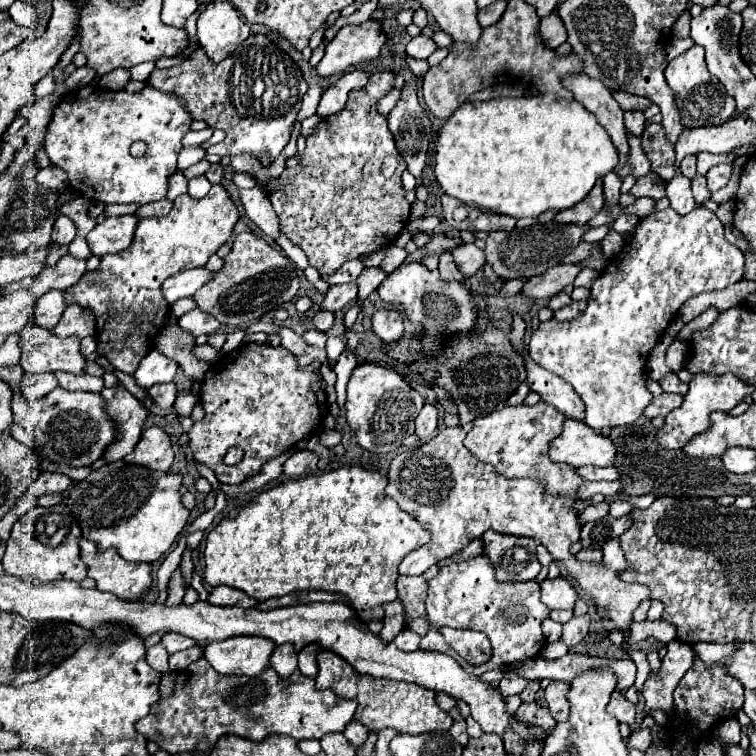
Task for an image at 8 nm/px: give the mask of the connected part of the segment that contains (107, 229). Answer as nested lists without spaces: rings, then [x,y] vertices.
[[[108,216],[98,222],[86,236],[88,248],[94,256],[122,252],[130,246],[138,218],[136,216]]]

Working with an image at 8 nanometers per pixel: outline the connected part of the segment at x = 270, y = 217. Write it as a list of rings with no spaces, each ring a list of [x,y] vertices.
[[[254,186],[254,188],[248,188],[248,190],[240,190],[240,202],[244,206],[244,212],[246,216],[270,238],[278,236],[280,234],[280,228],[278,228],[278,216],[268,200],[268,196],[264,194],[262,188]]]

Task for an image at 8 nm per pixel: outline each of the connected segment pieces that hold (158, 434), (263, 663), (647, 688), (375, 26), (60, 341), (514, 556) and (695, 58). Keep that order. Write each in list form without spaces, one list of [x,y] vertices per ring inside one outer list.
[[[150,426],[142,432],[140,442],[124,458],[128,464],[140,464],[150,470],[166,472],[172,466],[174,452],[168,434],[160,426]]]
[[[232,636],[222,642],[212,642],[204,650],[204,658],[220,674],[256,676],[270,666],[272,640],[258,636]]]
[[[678,640],[666,644],[666,656],[662,658],[660,670],[656,674],[650,674],[642,688],[648,714],[656,708],[662,708],[666,716],[672,720],[674,716],[672,690],[678,686],[680,676],[684,676],[688,666],[692,666],[692,660],[694,660],[694,652],[688,644]]]
[[[376,20],[366,22],[370,24],[348,24],[338,30],[334,40],[326,46],[324,58],[316,66],[320,76],[328,78],[380,54],[380,48],[386,42],[382,26]]]
[[[30,324],[20,334],[22,368],[28,374],[38,372],[70,372],[82,374],[84,358],[80,356],[80,340],[76,336],[58,338],[38,324]]]
[[[484,532],[484,554],[490,558],[496,578],[498,580],[510,580],[510,582],[526,582],[534,580],[540,572],[540,562],[536,558],[536,540],[528,540],[526,536],[508,536],[508,534],[498,534],[498,532]]]
[[[694,46],[684,54],[680,54],[678,58],[670,60],[664,74],[666,74],[666,82],[674,90],[680,122],[684,128],[724,124],[736,110],[736,102],[732,100],[732,96],[728,96],[728,92],[724,92],[724,86],[720,86],[720,82],[708,72],[702,46]]]

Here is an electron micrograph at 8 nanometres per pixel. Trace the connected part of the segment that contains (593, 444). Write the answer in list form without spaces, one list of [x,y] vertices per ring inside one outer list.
[[[564,420],[564,428],[548,448],[552,462],[570,466],[612,466],[616,458],[614,444],[600,432],[594,432],[580,420]]]

